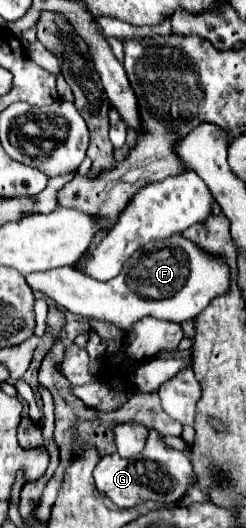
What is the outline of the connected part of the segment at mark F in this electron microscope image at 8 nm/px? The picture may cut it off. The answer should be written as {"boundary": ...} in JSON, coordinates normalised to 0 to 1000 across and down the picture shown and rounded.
{"boundary":[[[699,443],[675,455],[602,458],[561,477],[520,489],[488,523],[447,534],[398,538],[390,530],[358,530],[358,523],[325,523],[285,504],[138,515],[106,523],[106,538],[130,553],[163,553],[203,564],[236,583],[285,587],[293,595],[325,595],[341,602],[455,610],[512,629],[553,606],[585,598],[626,598],[683,610],[748,610],[797,602],[854,568],[919,557],[935,549],[935,504],[911,485],[854,481],[756,455],[740,443]]]}

